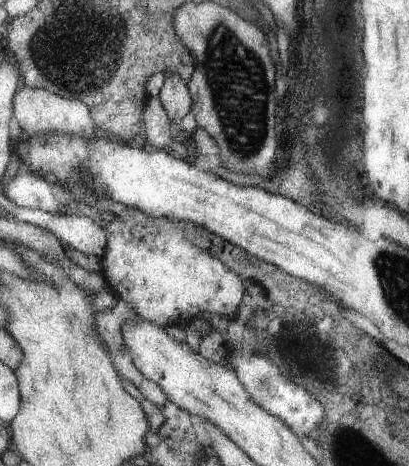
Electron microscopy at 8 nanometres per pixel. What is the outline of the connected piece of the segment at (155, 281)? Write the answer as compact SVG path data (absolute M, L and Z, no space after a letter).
M126 207L126 209L122 211L122 215L114 215L114 219L112 219L110 223L106 223L104 231L106 231L106 239L108 239L108 241L106 241L104 257L100 259L100 275L106 279L108 291L110 291L118 301L126 301L126 305L132 307L132 309L138 313L138 317L140 317L142 321L150 321L150 323L154 323L154 325L158 325L158 327L164 327L166 323L168 323L168 325L184 327L184 325L190 325L190 323L196 319L196 315L200 315L202 311L204 311L204 313L210 313L210 315L220 315L220 317L224 317L224 315L228 317L228 315L234 315L234 313L238 311L238 305L242 303L242 297L244 297L244 293L246 293L244 279L242 279L238 273L234 273L226 263L222 263L218 257L214 257L212 253L208 253L208 251L196 247L194 241L190 239L190 235L186 235L186 231L188 231L188 223L186 223L186 221L174 221L174 219L168 219L168 217L150 217L150 215L146 215L144 211L140 211L140 209L136 209L136 207Z

